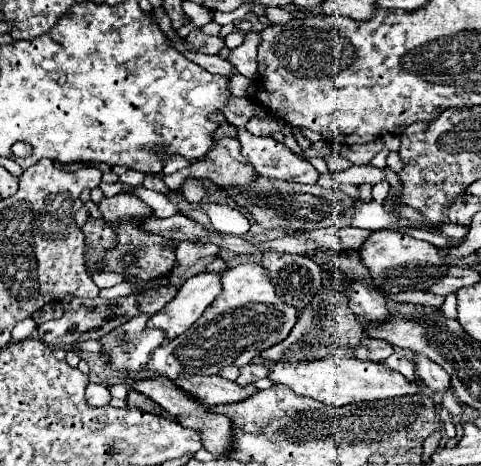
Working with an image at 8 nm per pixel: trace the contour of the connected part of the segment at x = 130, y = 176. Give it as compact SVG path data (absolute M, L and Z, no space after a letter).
M127 170L125 174L119 176L119 180L125 182L125 184L129 184L129 186L139 186L139 184L143 184L145 174L143 172L137 172L137 170Z

